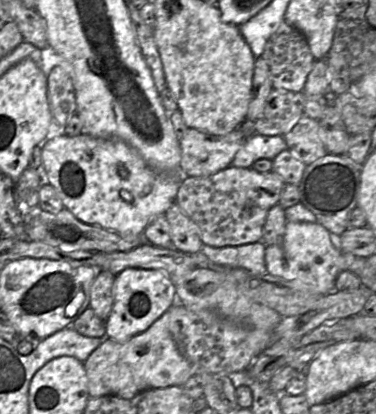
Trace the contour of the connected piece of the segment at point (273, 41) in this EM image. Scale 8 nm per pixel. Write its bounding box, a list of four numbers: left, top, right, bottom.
[261,21,315,92]

